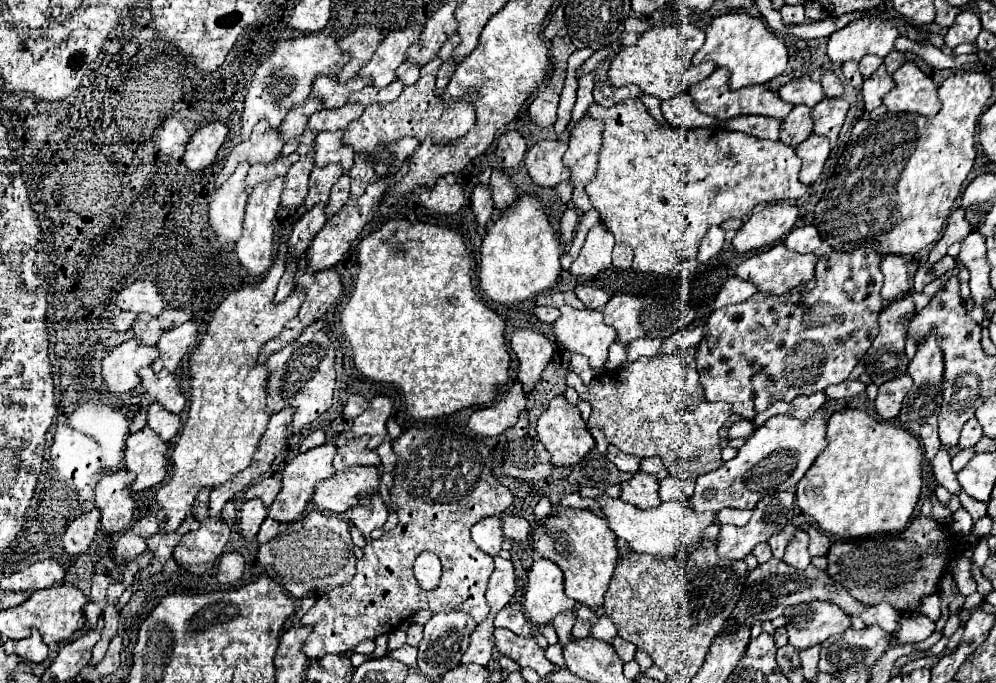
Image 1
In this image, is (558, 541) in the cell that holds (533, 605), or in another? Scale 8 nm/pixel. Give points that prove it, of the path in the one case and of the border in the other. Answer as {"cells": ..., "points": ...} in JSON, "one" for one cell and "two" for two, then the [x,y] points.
{"cells":"two","points":[[536,556],[547,558],[554,562],[554,564],[558,564],[564,573],[566,596],[576,601],[578,605]]}

